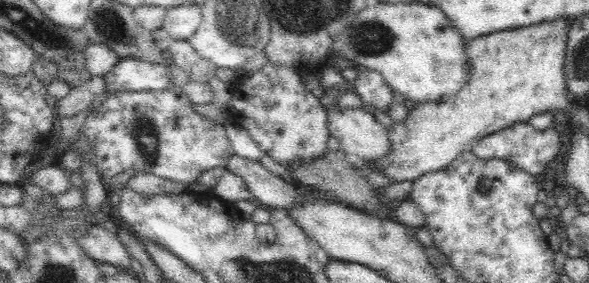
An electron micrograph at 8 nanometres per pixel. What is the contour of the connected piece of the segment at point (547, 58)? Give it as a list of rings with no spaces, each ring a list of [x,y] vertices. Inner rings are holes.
[[[558,19],[550,22],[539,22],[538,24],[531,24],[530,26],[496,31],[471,39],[465,48],[467,60],[469,60],[471,66],[468,82],[456,94],[446,95],[439,101],[419,102],[416,105],[416,108],[412,109],[408,113],[408,116],[403,123],[394,123],[392,128],[387,130],[388,139],[390,139],[390,149],[392,149],[392,152],[390,152],[388,156],[384,157],[384,160],[380,160],[378,164],[374,164],[374,166],[371,165],[371,167],[393,181],[414,181],[416,178],[419,178],[419,176],[424,174],[443,170],[446,168],[446,166],[449,166],[460,154],[472,151],[473,145],[478,142],[478,140],[485,138],[490,134],[496,133],[498,130],[502,130],[503,128],[512,126],[513,124],[519,122],[528,121],[531,116],[540,114],[540,112],[569,112],[573,107],[573,103],[566,97],[567,90],[566,87],[564,87],[565,74],[562,66],[564,66],[564,54],[566,54],[566,49],[564,48],[566,48],[566,32],[568,30],[568,22],[572,21],[572,19]]]

